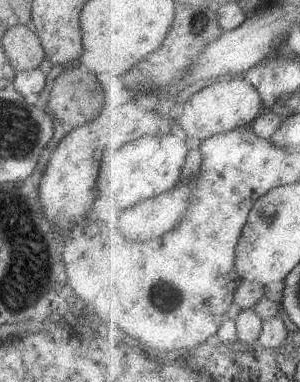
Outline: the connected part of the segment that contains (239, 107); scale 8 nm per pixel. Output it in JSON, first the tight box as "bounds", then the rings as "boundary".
{"bounds":[181,76,267,141],"boundary":[[[244,76],[220,79],[216,83],[202,88],[185,106],[181,123],[191,138],[200,141],[210,139],[212,136],[225,134],[253,123],[267,112],[264,96],[259,89],[251,84]]]}

